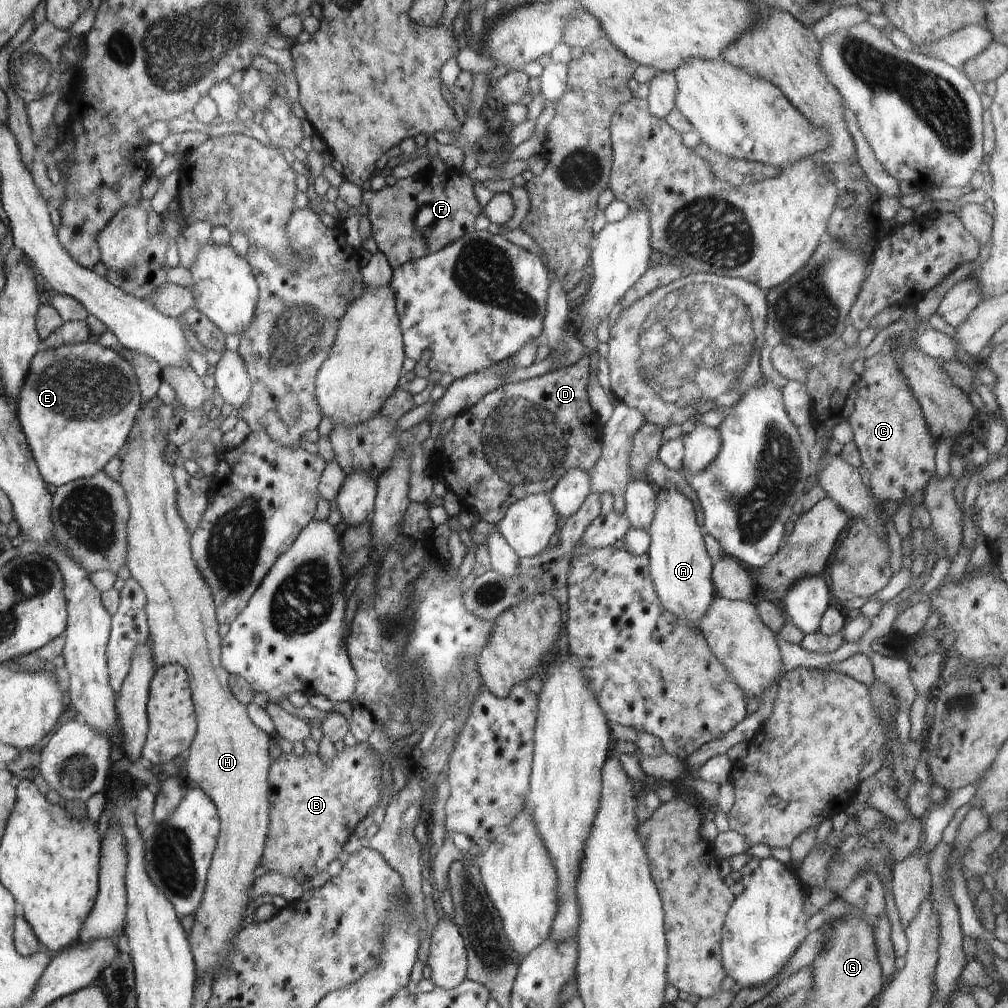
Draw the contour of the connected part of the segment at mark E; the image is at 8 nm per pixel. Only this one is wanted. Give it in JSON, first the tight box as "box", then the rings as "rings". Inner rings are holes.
{"box":[17,339,140,487],"rings":[[[91,339],[81,343],[64,343],[54,348],[43,346],[37,352],[17,404],[17,414],[29,447],[34,448],[37,467],[45,482],[48,486],[59,487],[98,474],[106,460],[116,457],[128,440],[140,404],[140,388],[132,366],[113,349]]]}

